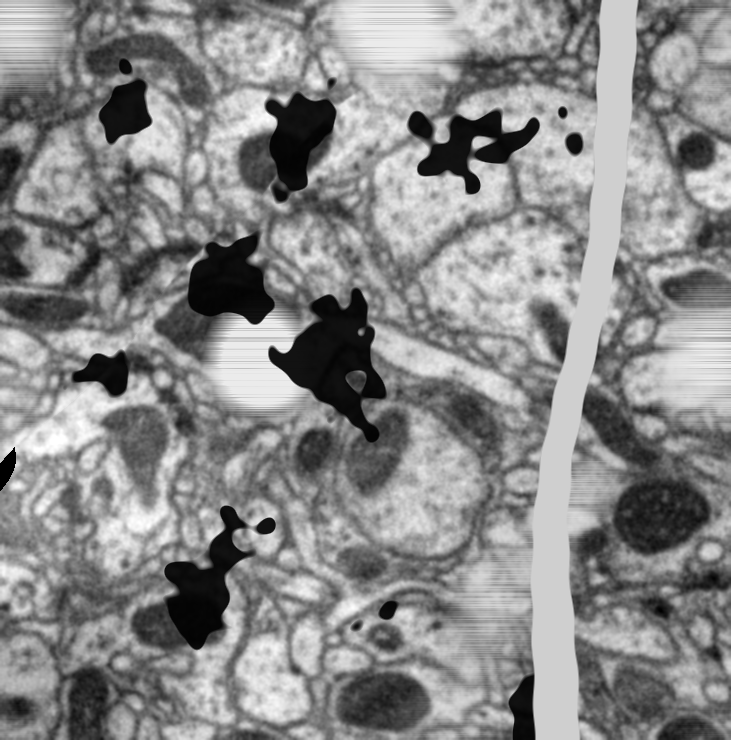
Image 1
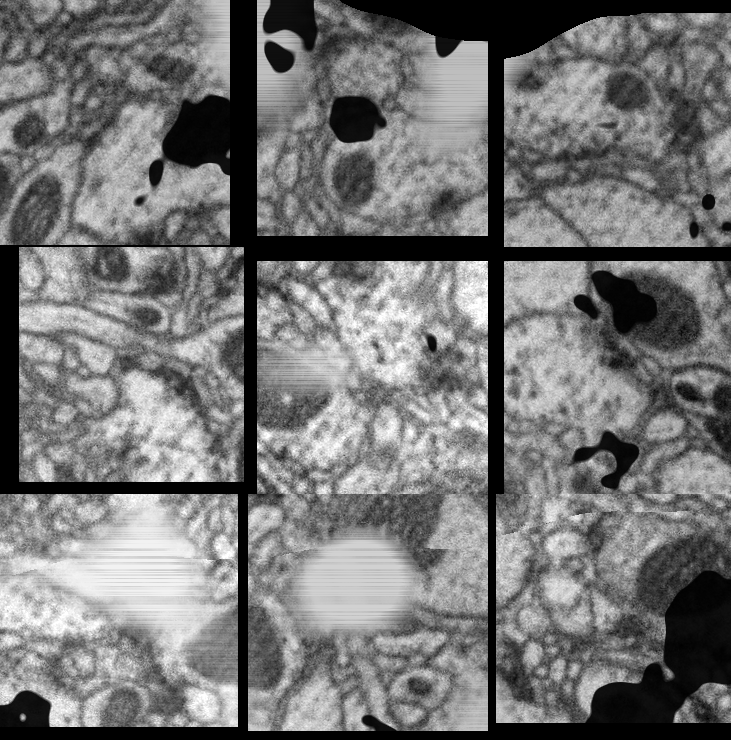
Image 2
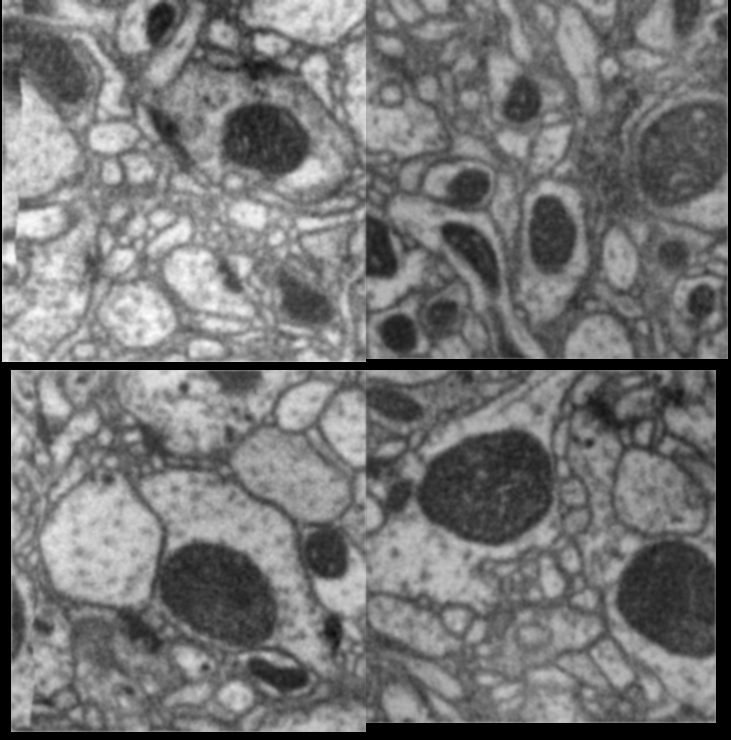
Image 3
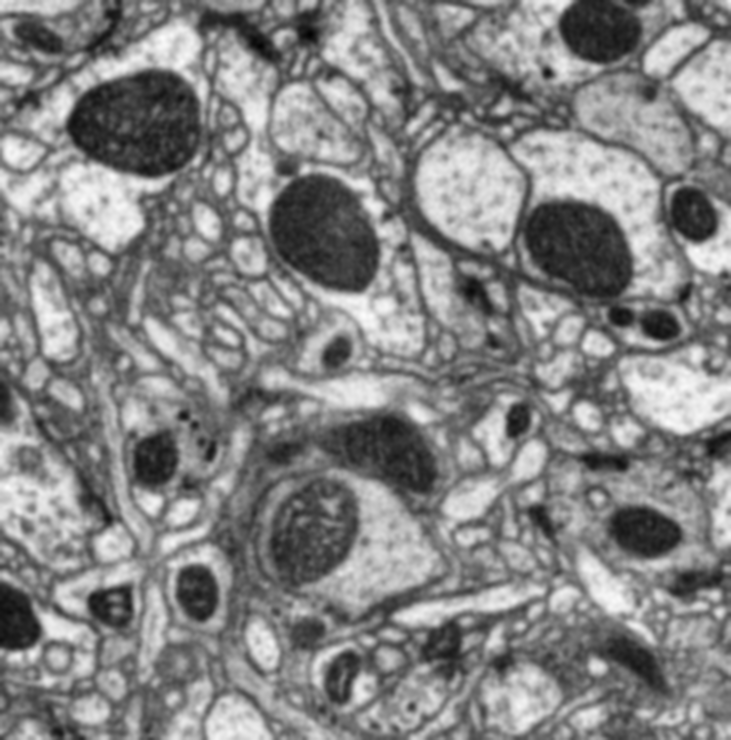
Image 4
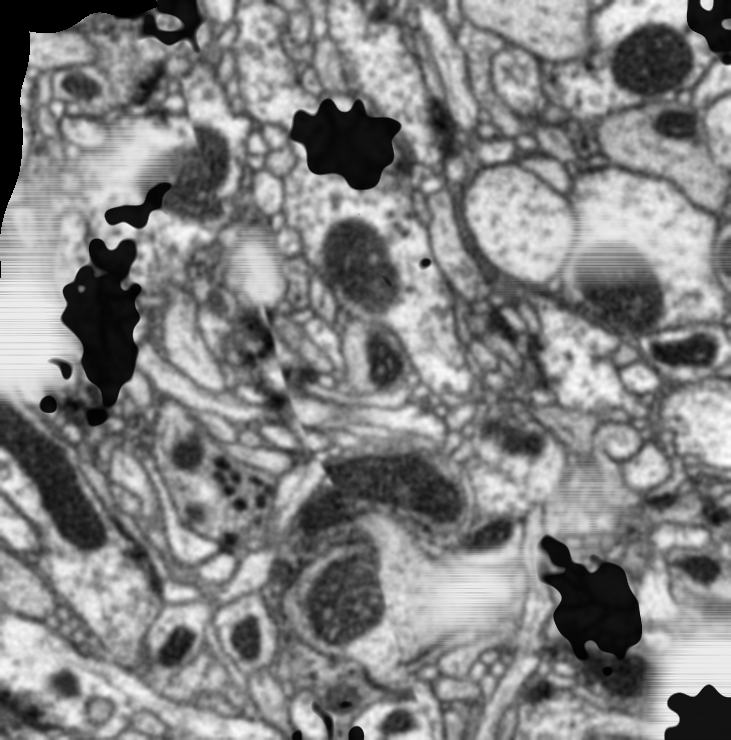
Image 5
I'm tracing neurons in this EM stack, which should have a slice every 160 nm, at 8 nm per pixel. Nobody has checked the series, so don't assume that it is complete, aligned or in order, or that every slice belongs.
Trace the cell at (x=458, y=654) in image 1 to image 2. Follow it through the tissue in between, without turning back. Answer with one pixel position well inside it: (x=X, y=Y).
(x=426, y=687)

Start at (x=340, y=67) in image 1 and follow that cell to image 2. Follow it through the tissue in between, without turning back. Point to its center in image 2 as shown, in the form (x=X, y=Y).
(x=418, y=69)

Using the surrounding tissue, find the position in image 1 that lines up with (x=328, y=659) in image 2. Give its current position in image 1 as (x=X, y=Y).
(x=277, y=615)

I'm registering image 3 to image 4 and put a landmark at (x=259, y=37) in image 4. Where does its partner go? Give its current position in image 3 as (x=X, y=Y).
(x=609, y=404)

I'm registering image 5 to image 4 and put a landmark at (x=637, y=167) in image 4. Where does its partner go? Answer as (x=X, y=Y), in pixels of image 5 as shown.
(x=675, y=204)

